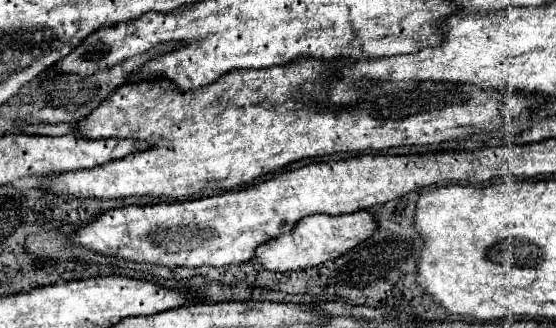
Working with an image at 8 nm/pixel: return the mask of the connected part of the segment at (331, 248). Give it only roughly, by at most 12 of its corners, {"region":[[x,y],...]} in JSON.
{"region":[[372,211],[310,215],[258,247],[280,273],[316,267],[376,233]]}

